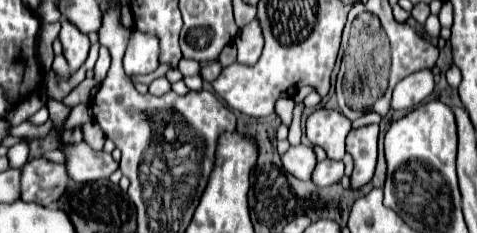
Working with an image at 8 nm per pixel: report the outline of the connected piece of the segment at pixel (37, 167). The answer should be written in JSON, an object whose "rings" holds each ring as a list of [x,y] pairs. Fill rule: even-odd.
{"rings":[[[44,157],[32,159],[22,167],[22,201],[56,207],[68,181],[70,177],[64,165],[52,163]]]}

